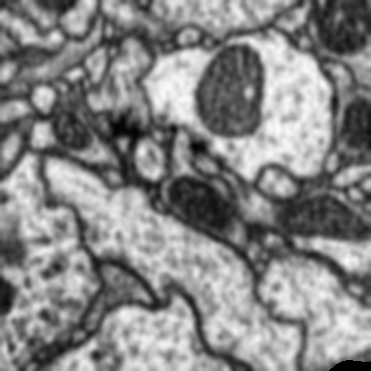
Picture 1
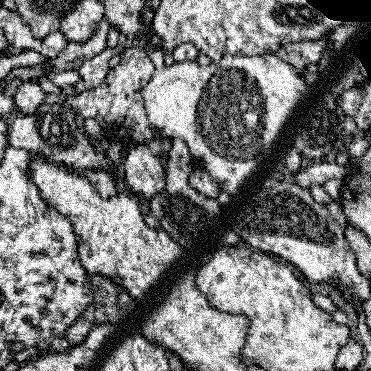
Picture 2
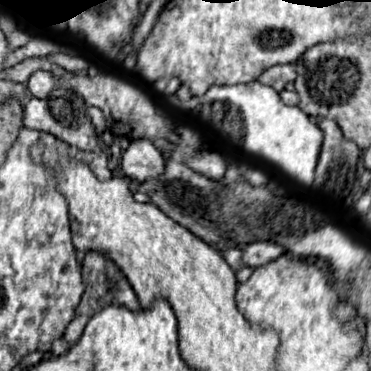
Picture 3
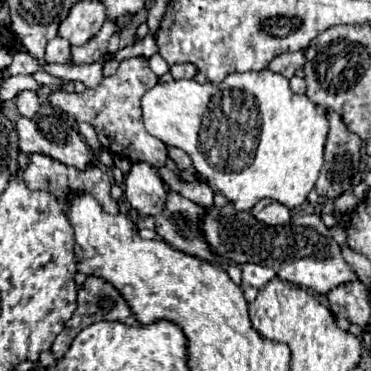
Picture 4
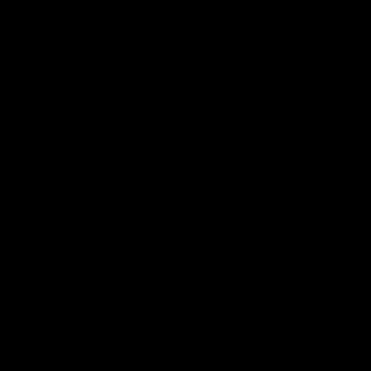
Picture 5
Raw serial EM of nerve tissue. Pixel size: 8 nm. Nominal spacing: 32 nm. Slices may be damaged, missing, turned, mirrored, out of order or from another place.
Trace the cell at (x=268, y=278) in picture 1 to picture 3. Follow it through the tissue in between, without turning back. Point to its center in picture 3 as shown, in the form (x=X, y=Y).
(x=314, y=349)

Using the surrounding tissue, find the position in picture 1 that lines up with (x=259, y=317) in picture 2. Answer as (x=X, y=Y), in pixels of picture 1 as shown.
(x=313, y=316)

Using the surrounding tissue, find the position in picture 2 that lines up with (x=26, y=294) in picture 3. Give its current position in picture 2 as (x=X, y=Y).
(x=26, y=296)

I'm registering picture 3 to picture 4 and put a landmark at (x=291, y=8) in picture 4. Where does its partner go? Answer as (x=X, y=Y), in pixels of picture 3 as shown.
(x=281, y=21)

